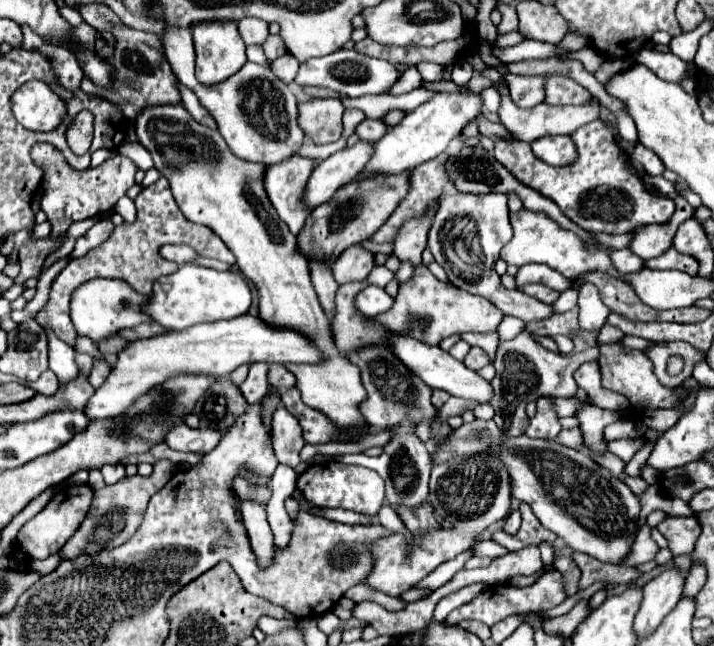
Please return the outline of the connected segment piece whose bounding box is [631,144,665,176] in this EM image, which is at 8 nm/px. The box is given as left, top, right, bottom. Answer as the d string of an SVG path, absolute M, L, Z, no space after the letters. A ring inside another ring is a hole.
M637 144L637 146L635 146L631 158L633 158L635 162L639 162L649 176L659 176L659 174L663 174L663 170L665 170L663 162L659 162L659 156L653 154L653 150L645 148L643 144Z

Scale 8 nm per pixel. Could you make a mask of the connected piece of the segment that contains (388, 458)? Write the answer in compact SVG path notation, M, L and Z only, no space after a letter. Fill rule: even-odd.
M399 426L395 428L397 438L385 446L383 454L377 458L361 458L361 454L337 454L333 456L335 462L345 462L345 464L361 464L369 470L375 470L387 484L387 502L389 506L405 506L405 508L419 508L421 504L427 502L429 494L429 474L433 468L431 452L427 446L413 436L415 426Z

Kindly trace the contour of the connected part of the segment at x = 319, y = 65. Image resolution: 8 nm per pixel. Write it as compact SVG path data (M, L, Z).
M337 50L335 54L323 56L323 58L311 58L311 62L305 62L299 68L299 74L295 82L299 86L323 86L337 90L347 96L365 96L365 94L389 94L391 86L399 80L399 74L393 64L369 58L359 54L357 50Z

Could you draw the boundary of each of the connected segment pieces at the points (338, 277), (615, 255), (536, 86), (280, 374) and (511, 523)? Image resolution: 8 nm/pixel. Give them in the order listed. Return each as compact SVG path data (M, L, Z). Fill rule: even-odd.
M351 246L335 262L331 262L331 272L337 284L349 284L349 282L363 282L367 274L373 270L373 254L359 248Z
M629 248L613 250L611 260L613 260L615 268L619 268L619 272L635 272L635 270L643 268L643 260L639 256L635 256Z
M507 74L507 84L511 92L511 100L519 108L533 108L543 102L543 82L545 76L515 76Z
M269 366L267 378L269 378L269 384L279 390L287 390L287 388L295 386L295 376L291 372L287 372L283 366Z
M519 510L512 511L506 518L503 530L508 534L514 535L521 525L521 514Z

